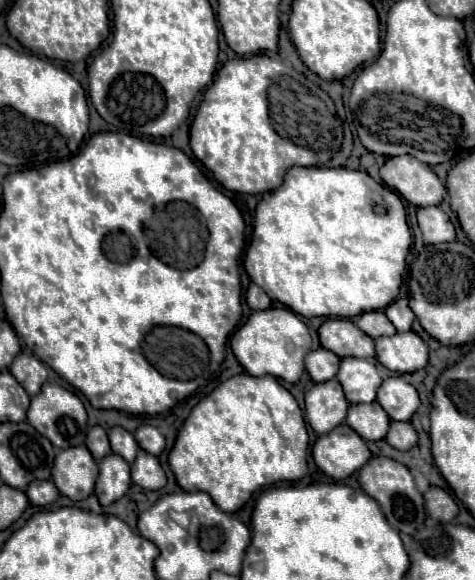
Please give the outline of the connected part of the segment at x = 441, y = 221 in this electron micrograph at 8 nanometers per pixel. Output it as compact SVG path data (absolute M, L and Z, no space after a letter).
M421 207L417 211L417 221L419 229L423 233L423 239L427 243L445 243L445 241L455 241L455 227L449 219L449 215L437 207Z

